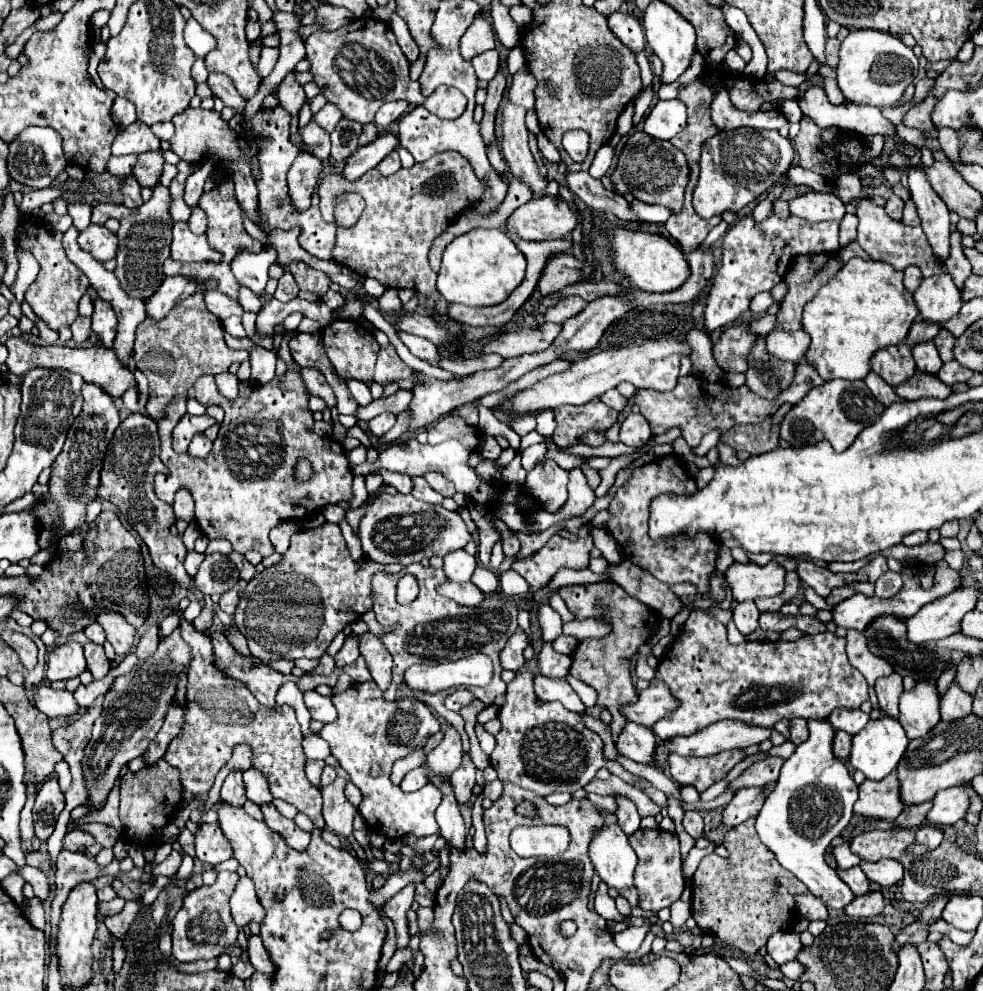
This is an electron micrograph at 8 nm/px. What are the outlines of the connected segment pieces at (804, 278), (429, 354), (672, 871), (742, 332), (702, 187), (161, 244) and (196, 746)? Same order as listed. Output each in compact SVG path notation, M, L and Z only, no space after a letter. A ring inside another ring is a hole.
M811 253L811 255L803 255L803 257L793 259L793 263L789 265L787 275L785 275L787 295L785 295L783 303L779 305L775 331L795 331L795 329L801 329L801 313L803 313L805 303L809 303L813 299L813 295L819 291L821 285L825 285L831 277L835 277L839 267L843 267L843 263L839 259L839 253L833 253L833 255Z
M403 331L397 333L397 335L413 355L417 355L419 359L423 359L431 365L437 365L439 355L437 355L435 345L429 339L423 339L423 337L417 337L417 335L411 335L411 333L403 333Z
M639 829L629 837L629 843L639 859L635 867L635 887L639 893L639 907L655 913L663 907L671 907L685 889L677 835L667 833L663 829Z
M735 323L719 337L717 343L713 343L713 359L725 373L747 371L747 355L757 339L747 329L749 329L747 323Z
M733 129L733 131L719 131L715 137L703 143L701 155L701 175L699 183L693 193L693 207L695 213L703 219L713 215L721 215L723 211L741 211L757 197L761 197L767 189L775 183L783 181L795 151L791 141L781 137L779 131L769 129Z
M157 185L153 189L153 197L147 203L143 203L139 209L127 209L117 203L99 203L97 207L93 207L93 217L91 217L93 223L107 221L111 217L121 223L121 231L119 231L121 239L123 239L123 233L125 233L125 239L129 239L131 233L137 235L137 245L129 245L129 241L127 241L127 245L123 245L123 241L121 241L121 247L125 247L127 251L133 249L133 253L117 255L115 277L119 279L119 283L127 295L137 297L137 299L147 299L159 289L159 285L165 279L163 263L165 263L165 259L169 259L171 227L173 227L173 221L169 217L169 189L163 185ZM135 249L137 249L137 253L135 253Z
M181 619L179 623L179 629L181 629L181 635L183 639L191 645L191 653L193 653L193 659L191 659L191 665L189 665L189 673L187 673L187 715L183 719L183 727L179 731L179 735L169 743L167 747L167 753L165 753L165 759L167 763L173 763L175 769L179 769L181 773L181 785L191 791L191 793L207 793L213 785L213 779L215 775L219 773L219 769L231 759L231 751L237 743L247 743L253 747L253 767L257 767L267 779L269 779L269 785L271 785L271 795L273 797L279 797L291 805L297 807L297 811L305 813L313 823L315 827L323 829L325 827L325 821L323 821L323 815L321 815L321 791L315 789L307 777L305 777L305 753L303 753L303 747L301 747L301 741L303 741L303 735L301 735L301 729L299 729L299 723L295 719L295 711L287 705L279 707L263 707L253 695L251 691L239 683L237 679L231 679L227 677L223 671L219 671L215 667L215 653L213 653L213 647L211 647L211 639L203 633L199 633L189 621Z

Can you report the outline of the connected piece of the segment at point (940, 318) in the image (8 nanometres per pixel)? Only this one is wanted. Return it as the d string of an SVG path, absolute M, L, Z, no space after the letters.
M945 271L943 275L933 275L921 281L915 291L915 303L919 307L921 319L945 323L953 315L957 315L963 305L963 299L951 275Z

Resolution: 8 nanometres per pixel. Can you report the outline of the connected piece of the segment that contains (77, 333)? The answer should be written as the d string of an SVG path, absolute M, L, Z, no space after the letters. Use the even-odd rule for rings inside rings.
M87 317L75 319L75 323L71 323L71 331L73 331L75 343L85 343L91 337L91 319Z

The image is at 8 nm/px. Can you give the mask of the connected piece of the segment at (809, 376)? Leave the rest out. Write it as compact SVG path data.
M803 361L803 363L797 363L793 385L787 387L787 391L783 391L777 399L771 399L771 401L761 399L747 385L733 389L733 387L727 387L723 383L709 383L709 381L703 381L699 377L687 375L687 377L679 377L677 387L669 393L659 393L659 391L651 391L651 389L637 391L635 393L635 405L639 407L639 411L649 421L653 435L661 435L671 427L681 427L683 439L687 441L689 447L695 449L701 443L701 437L705 433L709 433L711 429L721 429L725 433L733 425L761 423L765 417L771 417L783 403L795 405L795 403L799 403L799 399L805 397L805 393L809 389L819 387L819 385L823 385L823 379L815 371L815 365Z

